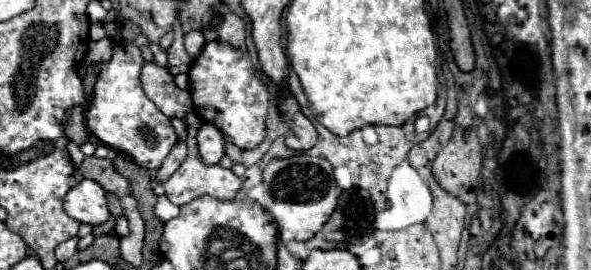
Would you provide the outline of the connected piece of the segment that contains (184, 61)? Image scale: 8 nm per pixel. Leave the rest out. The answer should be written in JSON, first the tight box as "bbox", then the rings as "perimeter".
{"bbox":[166,22,192,76],"perimeter":[[[176,22],[176,26],[174,26],[174,44],[166,50],[166,54],[168,54],[168,70],[170,70],[174,76],[190,70],[192,58],[190,58],[188,52],[184,50],[184,32],[182,32],[182,26],[180,26],[178,22]]]}

